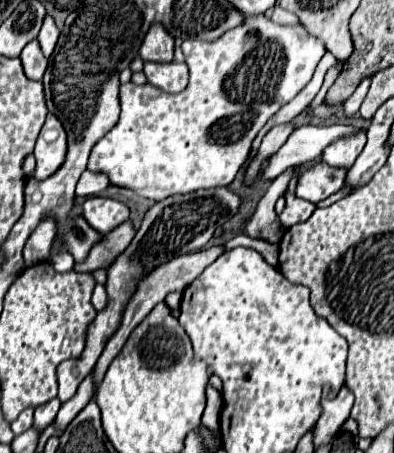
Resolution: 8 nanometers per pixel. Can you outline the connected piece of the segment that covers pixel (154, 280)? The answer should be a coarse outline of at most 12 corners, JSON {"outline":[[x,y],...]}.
{"outline":[[223,247],[179,255],[139,281],[95,369],[101,383],[131,331],[167,293],[183,291]]}

